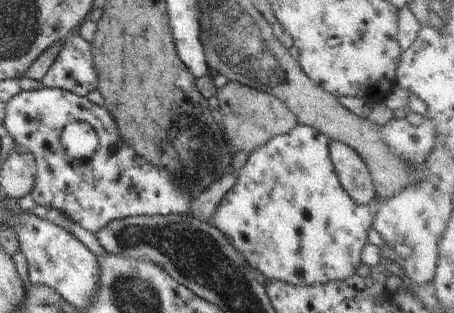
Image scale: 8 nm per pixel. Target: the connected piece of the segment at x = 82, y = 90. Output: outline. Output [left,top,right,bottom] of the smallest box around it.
[41,30,97,97]

